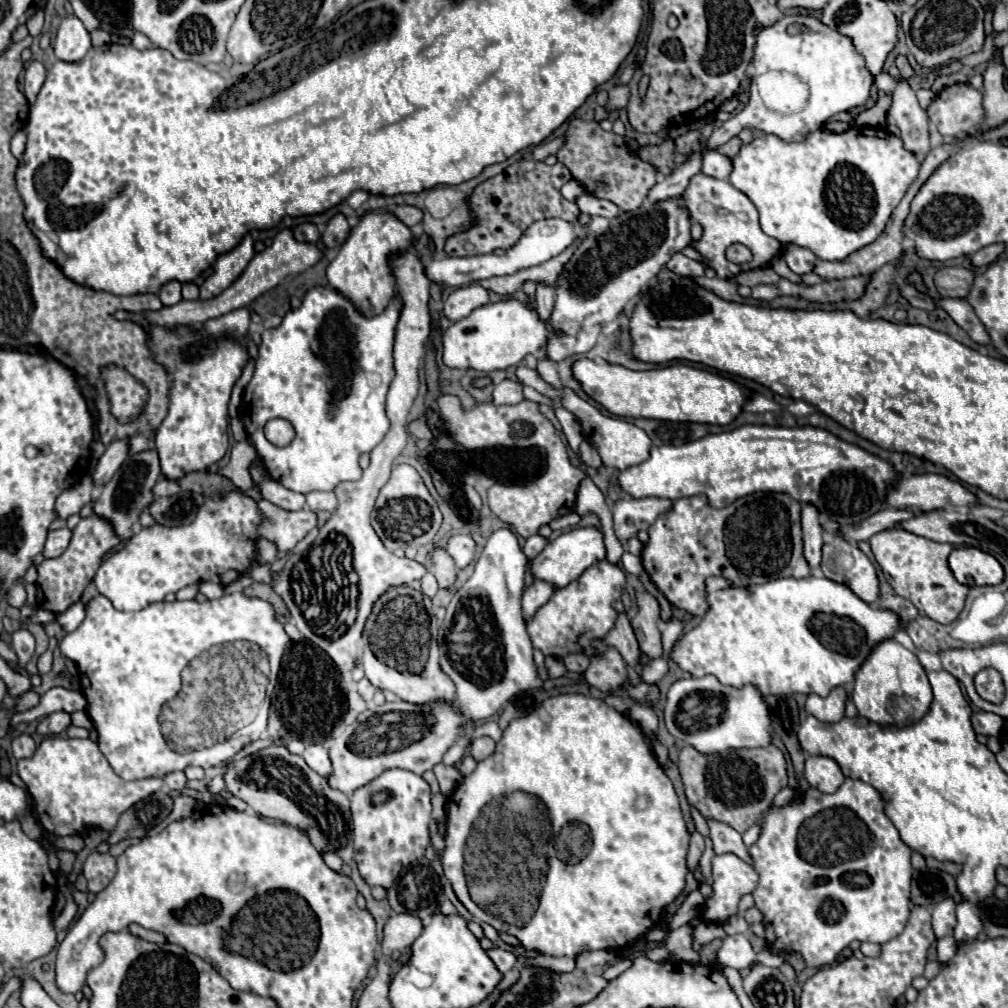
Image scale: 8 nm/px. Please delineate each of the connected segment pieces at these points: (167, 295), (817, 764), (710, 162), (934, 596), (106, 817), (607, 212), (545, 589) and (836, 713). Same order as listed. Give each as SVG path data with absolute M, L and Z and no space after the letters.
M170 281L168 285L162 287L162 291L158 293L160 301L168 307L168 305L176 305L182 301L182 295L180 295L180 283L178 281Z
M808 757L804 765L804 777L810 787L820 793L836 793L836 789L844 783L844 775L836 761L830 757Z
M716 150L709 151L703 158L702 171L716 179L728 179L728 173L732 171L731 159Z
M904 529L876 533L868 539L868 543L872 547L876 563L882 567L886 581L900 597L910 599L920 615L926 615L942 625L952 623L960 615L960 611L964 609L968 587L960 585L948 569L948 555L952 551L948 543L936 543Z
M60 735L44 737L32 757L20 759L18 775L26 783L28 793L34 799L34 811L46 831L40 843L50 851L48 865L52 871L56 871L60 863L54 853L54 835L80 835L86 827L100 827L104 831L112 831L116 829L116 823L126 809L130 809L144 797L160 791L162 787L162 777L124 781L112 771L110 763L92 739L68 739Z
M582 193L574 199L574 203L578 205L578 209L586 215L592 215L592 217L616 217L618 215L618 207L610 201L604 201L604 199L596 199L588 193Z
M534 579L532 585L526 587L526 591L524 591L524 599L522 599L524 617L530 619L534 615L534 611L552 597L552 593L554 593L554 587L548 581Z
M834 687L828 697L818 697L810 693L806 699L806 713L824 723L836 723L844 717L846 691L842 687Z

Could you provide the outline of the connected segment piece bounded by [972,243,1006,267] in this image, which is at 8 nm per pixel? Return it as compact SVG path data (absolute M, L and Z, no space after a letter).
M996 243L996 245L988 245L988 247L980 249L980 251L972 257L972 265L974 265L974 267L986 267L986 265L994 263L994 261L998 259L998 255L1004 251L1004 247L1006 247L1006 245Z

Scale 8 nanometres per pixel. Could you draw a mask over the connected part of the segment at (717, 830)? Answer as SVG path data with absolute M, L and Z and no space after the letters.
M708 821L708 825L710 825L712 847L716 853L734 853L736 857L740 857L742 861L752 865L752 857L748 853L748 847L744 845L742 835L738 831L734 831L730 825L716 823L716 821Z

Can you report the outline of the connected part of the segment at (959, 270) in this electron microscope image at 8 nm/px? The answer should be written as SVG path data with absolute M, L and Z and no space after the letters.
M942 267L934 275L934 285L942 297L968 297L974 281L974 269L966 267Z

